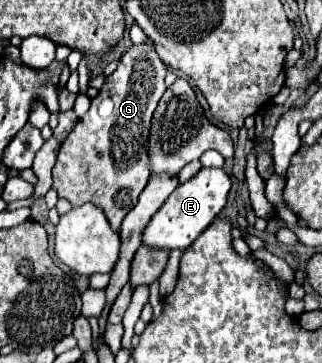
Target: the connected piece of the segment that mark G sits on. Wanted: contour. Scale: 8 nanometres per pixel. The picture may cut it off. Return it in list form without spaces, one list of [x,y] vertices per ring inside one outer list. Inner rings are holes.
[[[149,41],[133,43],[119,59],[115,73],[107,77],[99,95],[91,101],[87,115],[77,121],[61,145],[53,167],[53,189],[57,189],[59,197],[69,199],[73,207],[87,201],[103,207],[107,221],[115,229],[135,207],[149,181],[147,135],[151,115],[167,89],[163,81],[165,73],[167,67]]]

